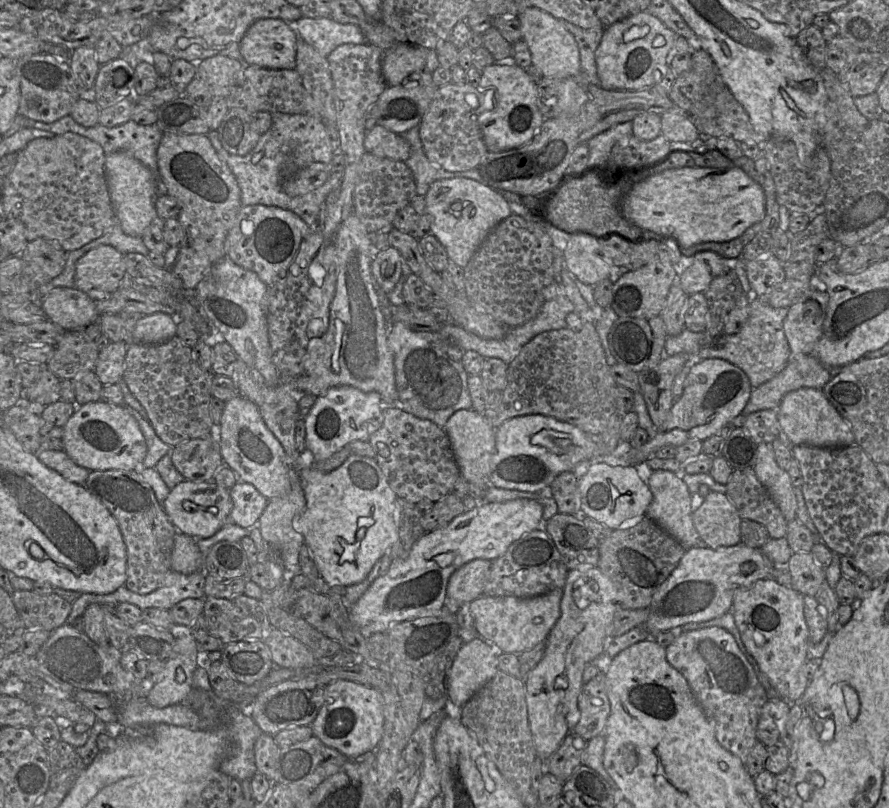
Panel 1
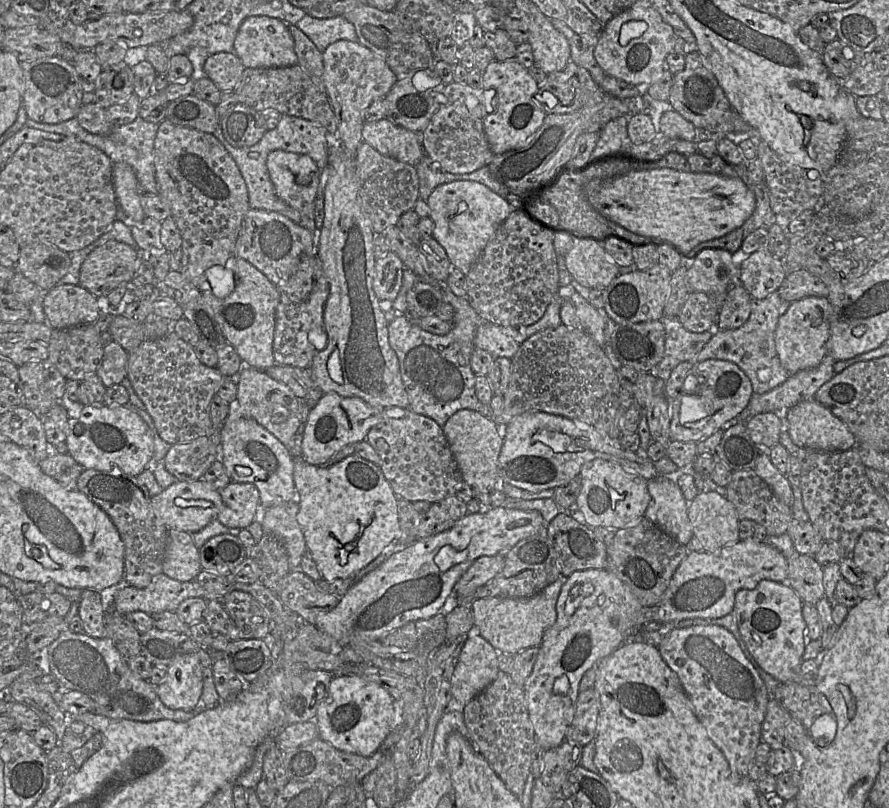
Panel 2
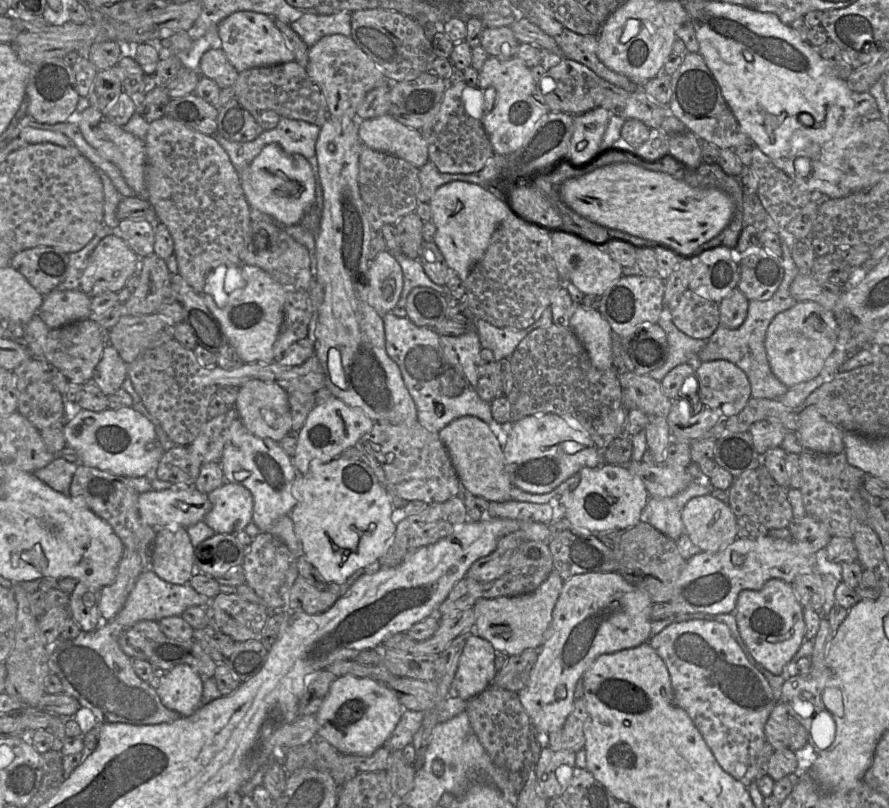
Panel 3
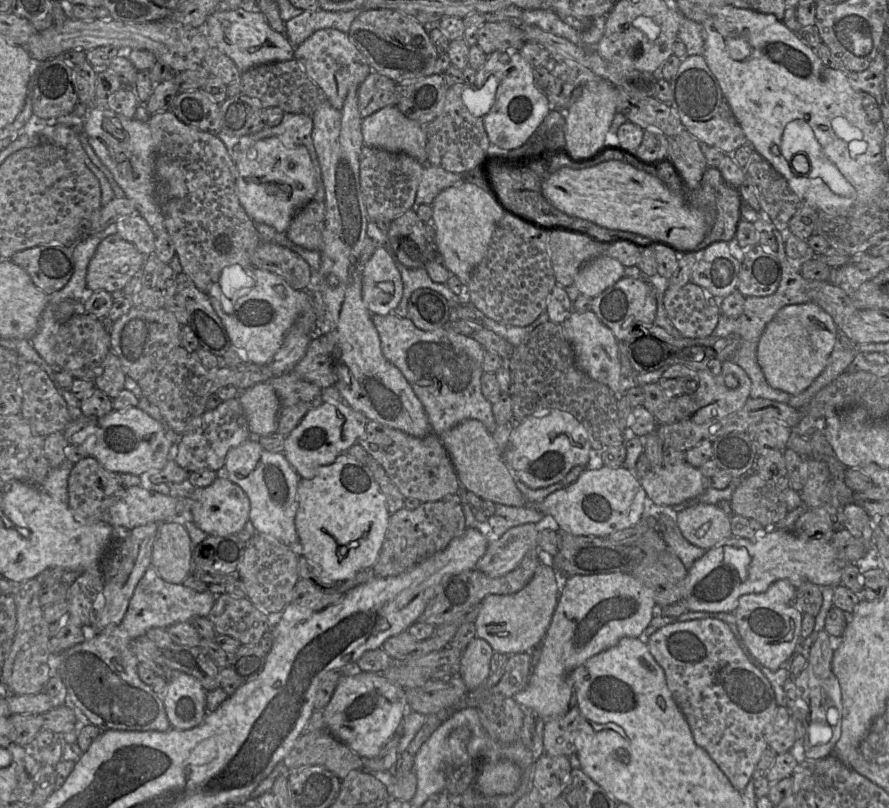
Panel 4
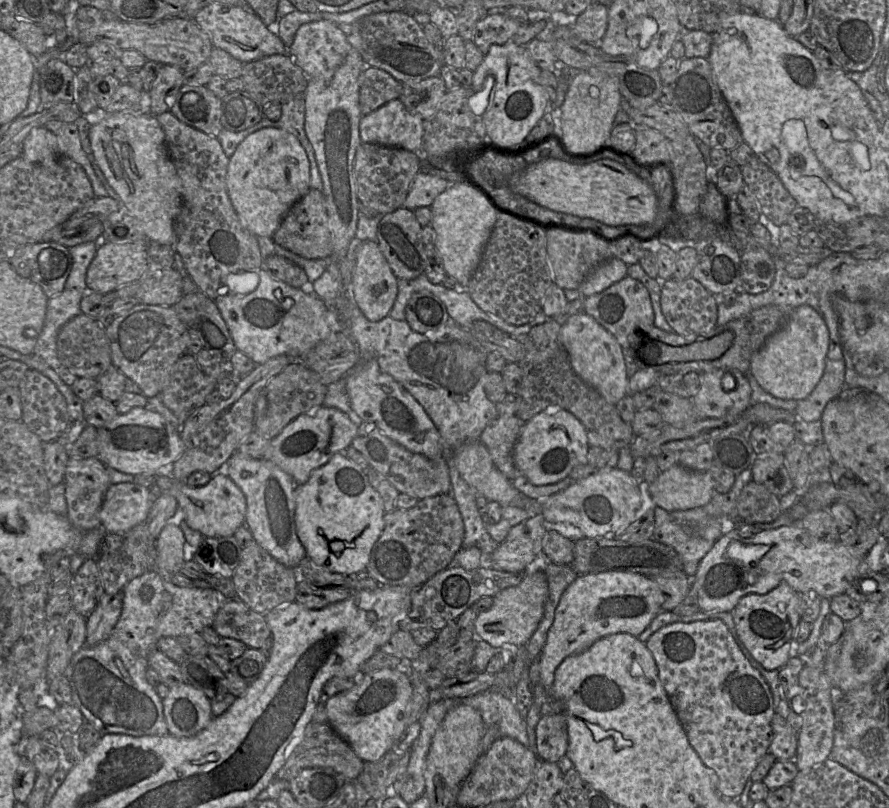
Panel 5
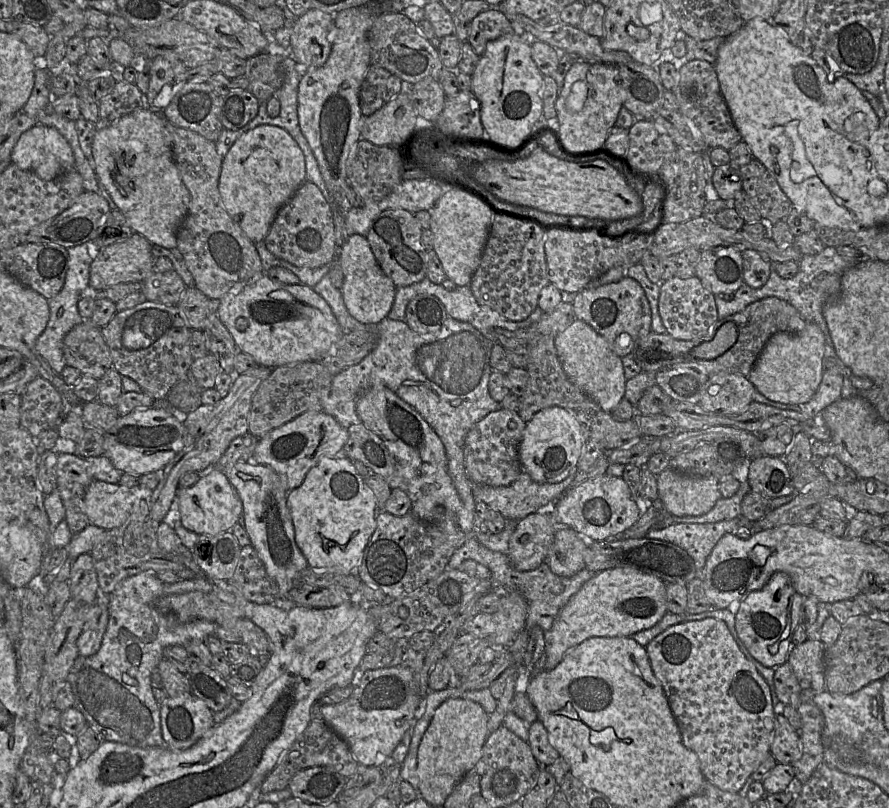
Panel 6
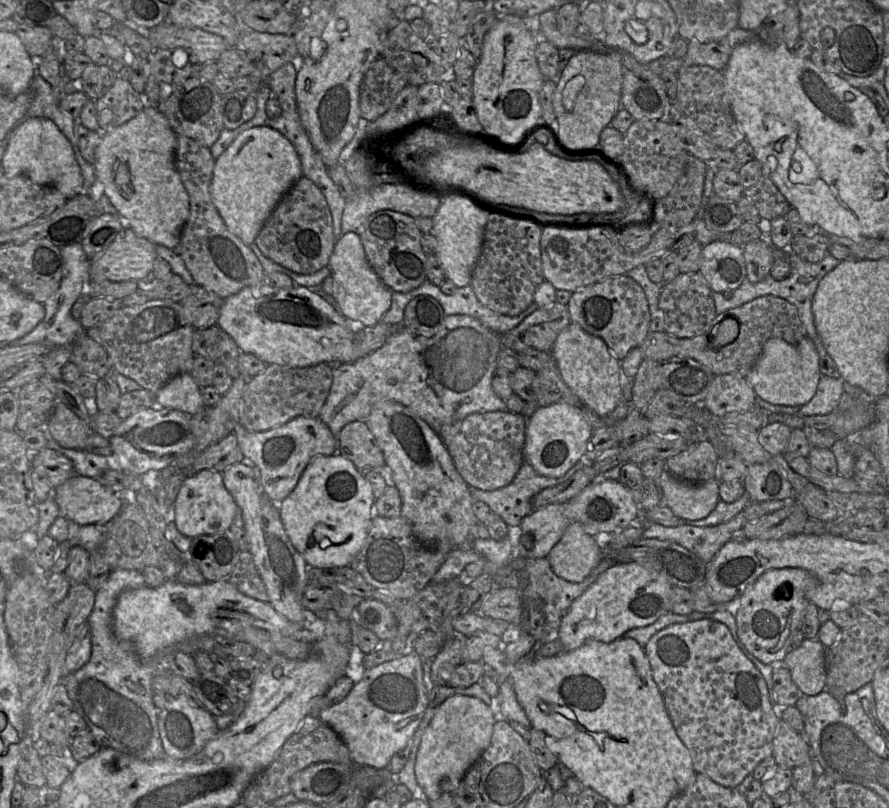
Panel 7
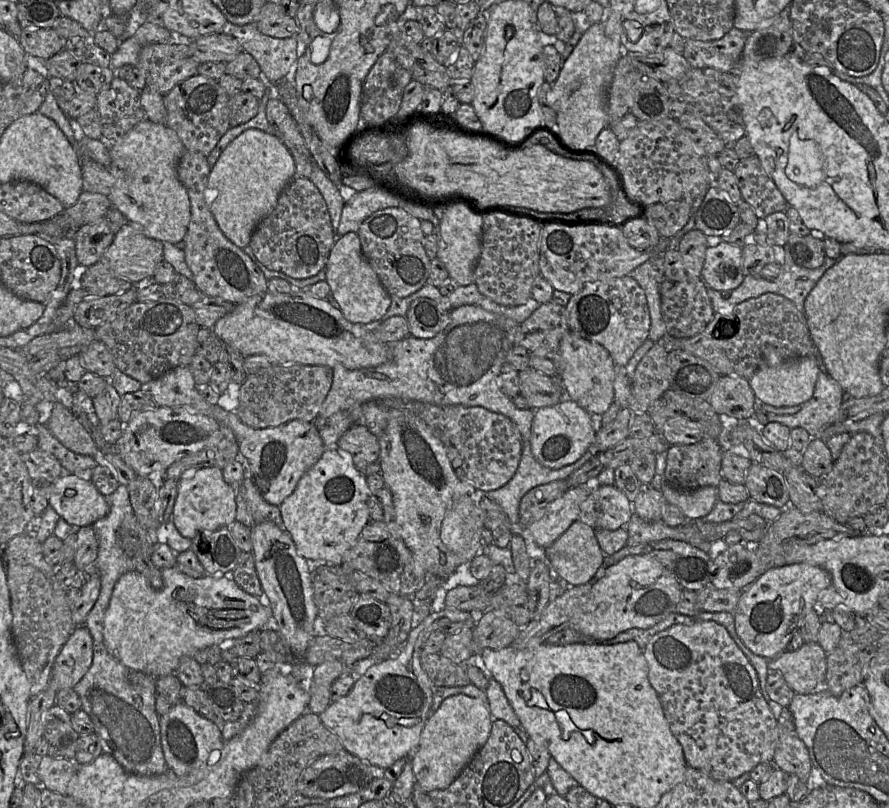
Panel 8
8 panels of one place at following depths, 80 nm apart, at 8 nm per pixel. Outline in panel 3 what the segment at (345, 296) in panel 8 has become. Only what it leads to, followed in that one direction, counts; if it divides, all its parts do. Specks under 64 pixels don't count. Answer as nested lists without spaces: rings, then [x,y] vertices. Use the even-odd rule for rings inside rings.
[[[389,250],[380,252],[370,262],[368,278],[368,303],[380,316],[391,312],[401,296],[403,273]]]

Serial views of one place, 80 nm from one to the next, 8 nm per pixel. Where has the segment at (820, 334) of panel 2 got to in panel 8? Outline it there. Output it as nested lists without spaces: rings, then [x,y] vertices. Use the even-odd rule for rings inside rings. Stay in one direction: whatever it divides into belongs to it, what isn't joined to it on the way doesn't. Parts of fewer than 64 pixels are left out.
[[[773,346],[764,348],[764,359],[755,374],[749,379],[750,386],[757,399],[774,407],[791,407],[809,401],[815,390],[821,373],[814,357],[787,359]]]

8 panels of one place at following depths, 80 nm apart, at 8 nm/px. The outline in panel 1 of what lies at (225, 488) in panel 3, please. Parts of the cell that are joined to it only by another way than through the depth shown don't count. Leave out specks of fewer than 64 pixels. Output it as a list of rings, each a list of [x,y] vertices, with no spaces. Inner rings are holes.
[[[237,481],[229,493],[233,503],[229,522],[246,529],[257,526],[269,500],[246,482]]]

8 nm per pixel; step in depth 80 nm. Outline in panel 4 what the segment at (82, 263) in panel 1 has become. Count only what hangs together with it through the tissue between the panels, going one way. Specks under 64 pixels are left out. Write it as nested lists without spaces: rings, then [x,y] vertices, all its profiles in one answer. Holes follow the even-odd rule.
[[[117,234],[104,238],[90,260],[86,274],[86,285],[91,292],[123,290],[127,282],[139,273],[145,255],[131,242]]]

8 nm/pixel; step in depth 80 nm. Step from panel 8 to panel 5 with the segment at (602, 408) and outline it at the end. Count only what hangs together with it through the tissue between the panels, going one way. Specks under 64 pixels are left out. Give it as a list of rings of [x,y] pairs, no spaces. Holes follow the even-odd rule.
[[[581,313],[569,317],[560,329],[560,341],[566,349],[574,372],[587,384],[596,389],[610,404],[617,404],[629,393],[628,376],[622,347],[616,338],[599,324],[591,315]]]

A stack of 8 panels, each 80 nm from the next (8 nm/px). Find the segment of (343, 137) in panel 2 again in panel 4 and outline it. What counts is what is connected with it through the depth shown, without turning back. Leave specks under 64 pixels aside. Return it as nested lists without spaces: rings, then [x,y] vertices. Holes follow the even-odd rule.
[[[333,28],[314,32],[295,47],[294,55],[307,76],[319,87],[324,99],[336,109],[343,107],[349,90],[358,91],[360,84],[372,72],[365,57],[350,40],[348,33]]]

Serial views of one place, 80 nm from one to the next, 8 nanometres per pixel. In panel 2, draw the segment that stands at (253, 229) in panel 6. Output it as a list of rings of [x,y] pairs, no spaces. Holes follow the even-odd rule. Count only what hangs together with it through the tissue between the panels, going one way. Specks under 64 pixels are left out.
[[[275,150],[266,164],[277,195],[291,208],[301,211],[314,203],[321,170],[309,156]]]

